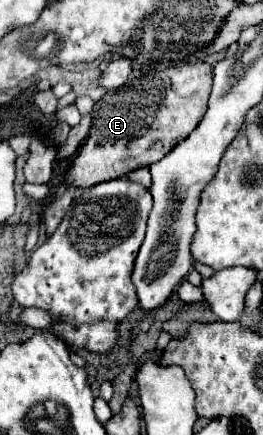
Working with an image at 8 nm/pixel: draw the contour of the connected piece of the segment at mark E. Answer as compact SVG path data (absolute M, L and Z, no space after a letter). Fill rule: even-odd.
M195 60L165 70L149 70L131 78L123 88L109 90L91 112L93 126L67 172L67 184L87 188L105 180L121 178L131 170L161 160L199 126L199 120L207 112L211 80L213 66Z

